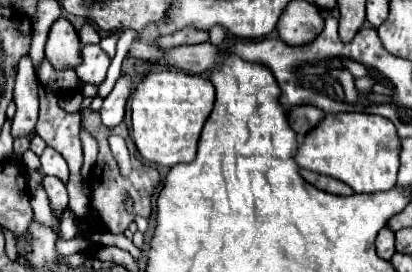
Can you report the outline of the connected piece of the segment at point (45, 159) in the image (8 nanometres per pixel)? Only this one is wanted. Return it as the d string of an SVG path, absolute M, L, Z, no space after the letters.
M46 147L44 153L40 155L40 163L42 163L42 173L44 175L60 177L64 183L68 181L68 165L66 165L64 157L56 149Z

